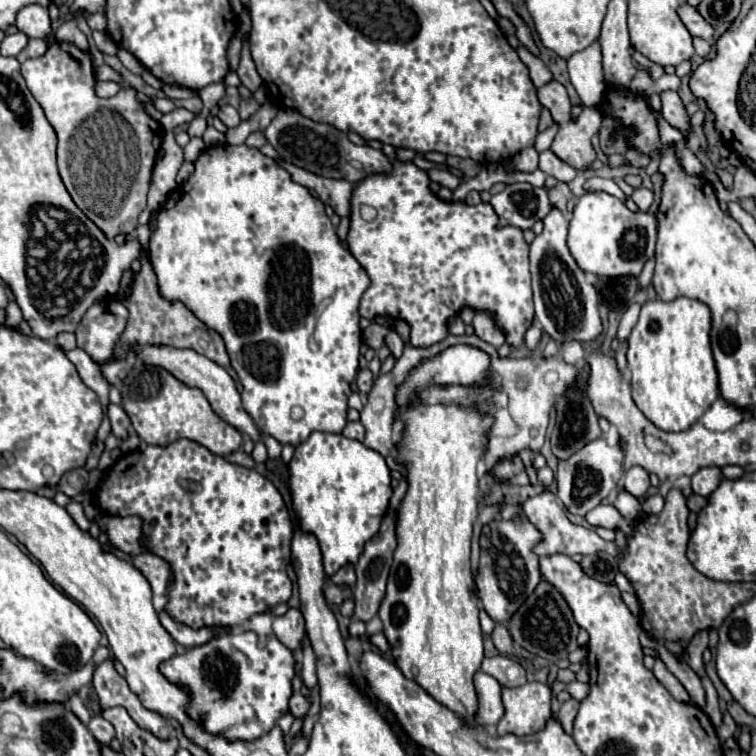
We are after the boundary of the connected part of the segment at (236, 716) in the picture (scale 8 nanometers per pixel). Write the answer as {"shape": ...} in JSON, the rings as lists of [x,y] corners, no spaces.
{"shape":[[[245,633],[245,651],[237,649],[231,643],[231,637],[217,637],[201,647],[191,647],[185,653],[175,655],[173,659],[161,663],[161,673],[171,683],[181,683],[191,689],[191,705],[189,715],[191,717],[203,717],[205,729],[209,733],[225,735],[225,739],[259,739],[269,727],[275,725],[275,721],[289,709],[289,697],[291,697],[291,679],[295,675],[295,659],[293,653],[275,637],[257,637],[253,633]]]}

